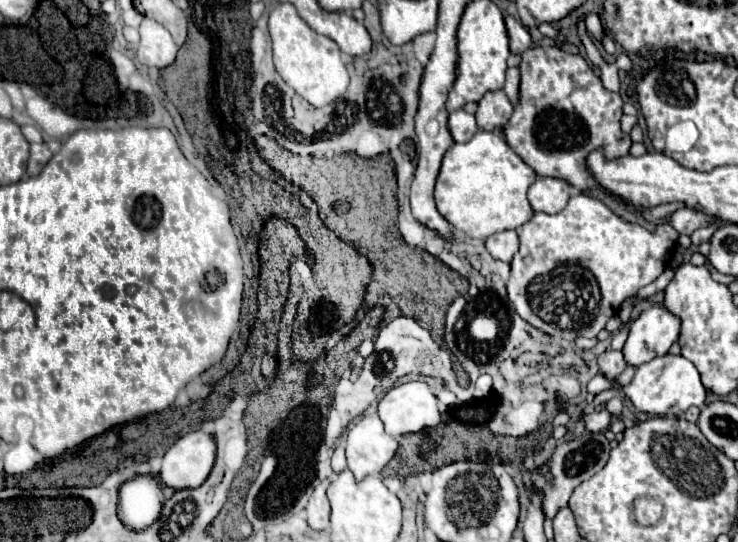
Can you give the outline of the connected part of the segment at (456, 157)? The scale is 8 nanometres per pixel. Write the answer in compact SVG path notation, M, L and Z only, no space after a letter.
M478 130L470 142L454 144L442 158L434 188L438 212L460 232L472 238L488 238L502 230L514 230L532 218L526 198L536 172L508 146L498 132Z

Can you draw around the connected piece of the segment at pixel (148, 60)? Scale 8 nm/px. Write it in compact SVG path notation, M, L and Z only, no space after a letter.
M144 18L140 24L140 42L136 56L142 66L148 68L166 68L176 60L178 46L174 44L170 32L156 20Z

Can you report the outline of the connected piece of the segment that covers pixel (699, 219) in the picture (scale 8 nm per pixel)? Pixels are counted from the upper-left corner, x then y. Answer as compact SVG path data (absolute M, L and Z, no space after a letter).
M676 210L668 222L672 224L672 228L680 234L692 234L698 228L706 228L714 222L714 218L706 216L704 212L694 212L694 210Z

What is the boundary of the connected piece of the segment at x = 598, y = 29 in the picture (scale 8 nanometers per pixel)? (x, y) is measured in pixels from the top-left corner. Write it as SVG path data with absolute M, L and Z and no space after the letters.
M588 14L586 16L586 26L588 26L588 32L592 38L596 38L598 42L602 42L602 36L604 36L604 28L602 28L602 22L598 16L594 14Z

